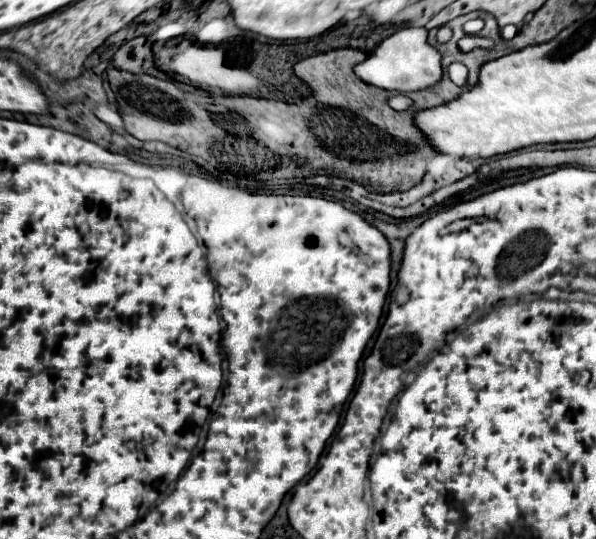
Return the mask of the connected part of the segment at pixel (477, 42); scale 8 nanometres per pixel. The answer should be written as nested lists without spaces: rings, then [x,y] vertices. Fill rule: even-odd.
[[[472,35],[462,37],[462,39],[458,41],[458,47],[460,47],[460,43],[464,43],[466,51],[470,51],[470,49],[474,49],[474,47],[492,47],[492,41],[490,41],[490,39],[480,39],[480,37],[472,37]]]

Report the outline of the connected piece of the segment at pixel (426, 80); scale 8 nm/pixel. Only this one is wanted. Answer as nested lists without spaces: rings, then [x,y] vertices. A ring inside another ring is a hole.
[[[424,27],[400,29],[388,39],[384,39],[362,63],[354,65],[354,73],[368,85],[386,89],[386,91],[422,91],[434,87],[442,79],[442,55],[428,43],[428,31]]]

